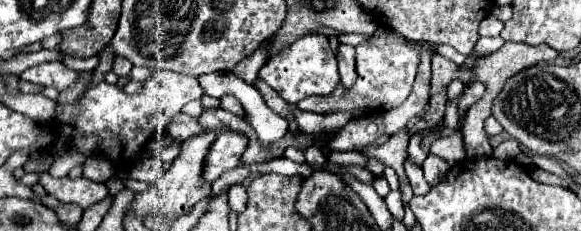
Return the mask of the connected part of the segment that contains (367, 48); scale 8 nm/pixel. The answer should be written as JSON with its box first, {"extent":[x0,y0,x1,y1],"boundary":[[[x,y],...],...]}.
{"extent":[297,28,417,112],"boundary":[[[381,28],[381,34],[377,38],[369,38],[357,48],[357,82],[353,90],[339,88],[331,96],[309,96],[297,104],[299,110],[305,112],[335,112],[335,110],[359,110],[359,112],[373,112],[374,110],[388,111],[399,107],[401,102],[407,100],[411,94],[413,78],[417,74],[417,48],[411,48],[405,44],[403,36]]]}

